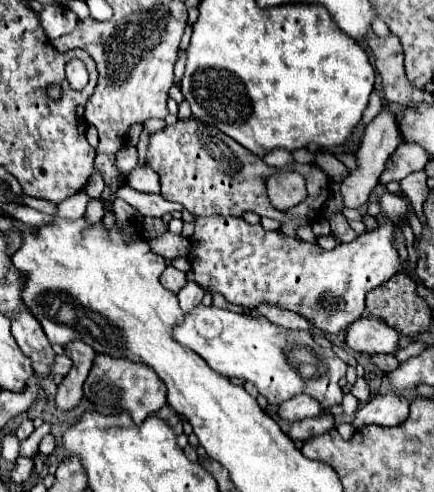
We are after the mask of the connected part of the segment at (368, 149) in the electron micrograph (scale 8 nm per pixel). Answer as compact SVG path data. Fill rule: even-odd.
M384 109L380 111L368 125L366 125L366 131L364 131L364 137L362 137L362 143L360 143L360 149L356 151L356 157L358 157L358 169L352 171L344 183L342 183L342 197L344 197L344 207L348 209L358 209L362 207L364 203L368 203L370 199L370 193L372 189L380 183L380 175L386 167L386 161L390 159L390 155L396 151L396 147L402 143L402 131L398 127L398 119L396 119L396 113L392 113L390 109Z

